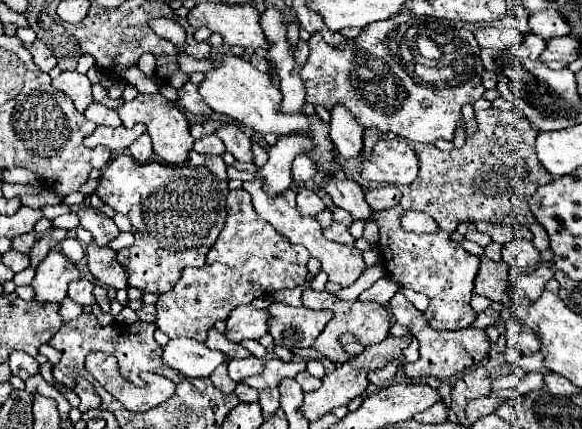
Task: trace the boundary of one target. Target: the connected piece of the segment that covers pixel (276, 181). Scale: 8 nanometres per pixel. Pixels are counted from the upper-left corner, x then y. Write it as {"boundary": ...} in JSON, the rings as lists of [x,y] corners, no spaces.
{"boundary":[[[305,132],[281,136],[281,138],[277,138],[277,146],[273,146],[269,150],[269,162],[259,172],[251,174],[251,172],[241,172],[241,170],[235,170],[233,166],[229,166],[229,180],[235,180],[235,178],[251,180],[255,176],[261,176],[265,180],[263,182],[265,192],[269,192],[271,196],[281,194],[291,184],[291,162],[295,160],[295,156],[307,154],[307,150],[311,146],[313,146],[313,142],[307,138]]]}

